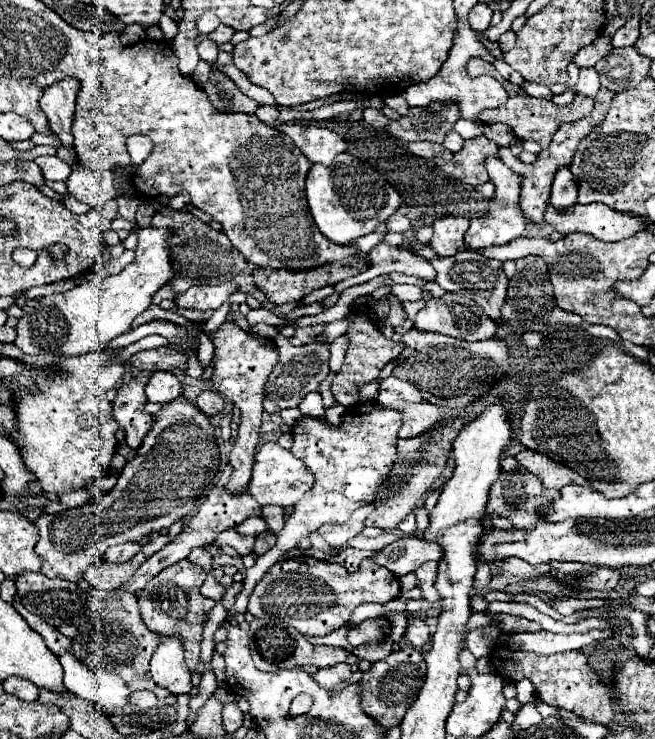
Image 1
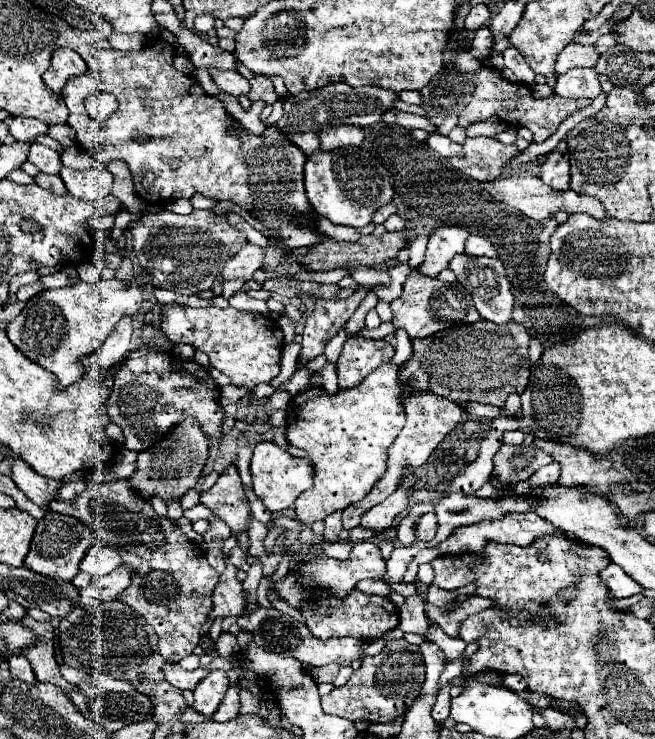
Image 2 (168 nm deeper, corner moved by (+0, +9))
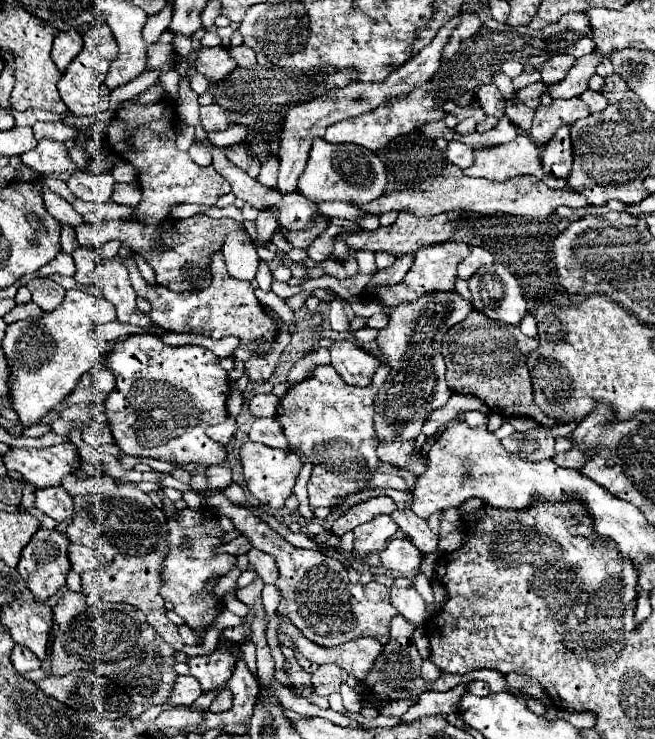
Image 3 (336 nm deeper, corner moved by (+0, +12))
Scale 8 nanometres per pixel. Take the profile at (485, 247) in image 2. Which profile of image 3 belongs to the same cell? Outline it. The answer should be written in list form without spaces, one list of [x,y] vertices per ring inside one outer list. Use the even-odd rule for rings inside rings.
[[[473,246],[473,248],[471,248],[471,254],[459,264],[459,276],[461,276],[463,280],[467,280],[467,276],[471,276],[479,266],[491,264],[491,262],[495,262],[495,258],[493,258],[491,252],[487,252],[487,250],[481,248],[481,246]]]

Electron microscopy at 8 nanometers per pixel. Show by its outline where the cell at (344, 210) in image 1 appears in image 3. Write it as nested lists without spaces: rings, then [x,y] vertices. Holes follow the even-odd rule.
[[[321,138],[313,142],[309,162],[299,178],[299,192],[315,204],[321,202],[351,202],[367,204],[379,198],[387,186],[385,164],[375,152],[357,144],[329,144]]]

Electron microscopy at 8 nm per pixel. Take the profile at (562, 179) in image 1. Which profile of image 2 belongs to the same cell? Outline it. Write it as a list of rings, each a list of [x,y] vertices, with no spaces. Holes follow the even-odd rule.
[[[561,141],[541,163],[539,177],[545,185],[561,191],[569,189],[569,155],[567,155],[567,143]]]

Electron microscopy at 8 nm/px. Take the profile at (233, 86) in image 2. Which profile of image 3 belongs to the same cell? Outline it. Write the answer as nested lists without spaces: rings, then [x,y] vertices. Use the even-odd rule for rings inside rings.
[[[203,46],[203,48],[197,52],[195,68],[197,68],[197,72],[201,72],[211,84],[217,84],[217,82],[225,80],[225,78],[237,68],[237,62],[227,54],[227,48],[223,48],[223,46],[215,46],[215,48]]]

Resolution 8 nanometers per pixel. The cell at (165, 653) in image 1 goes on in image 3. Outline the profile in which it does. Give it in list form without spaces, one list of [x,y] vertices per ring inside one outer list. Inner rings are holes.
[[[177,676],[175,688],[173,688],[167,704],[191,706],[199,696],[201,696],[201,688],[197,684],[197,678],[193,678],[193,676]]]

